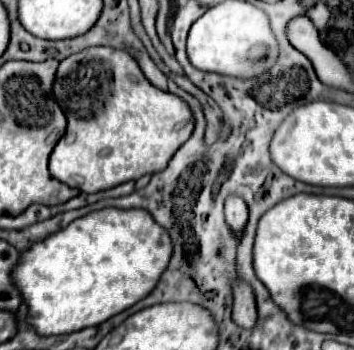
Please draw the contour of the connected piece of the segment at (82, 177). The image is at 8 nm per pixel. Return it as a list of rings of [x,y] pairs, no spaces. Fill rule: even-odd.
[[[88,47],[62,59],[52,95],[64,111],[68,127],[50,155],[50,173],[68,187],[76,187],[84,193],[98,193],[124,181],[136,181],[146,173],[162,171],[194,129],[190,107],[180,97],[154,87],[142,75],[134,57],[112,47]]]

